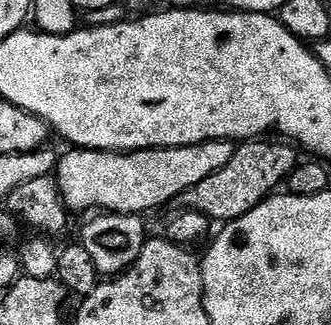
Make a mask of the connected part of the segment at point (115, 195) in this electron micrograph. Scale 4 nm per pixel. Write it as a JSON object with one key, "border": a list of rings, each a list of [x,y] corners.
{"border":[[[220,140],[217,142],[202,142],[196,146],[169,146],[158,150],[132,150],[130,152],[116,152],[114,150],[80,150],[78,148],[68,149],[68,154],[58,159],[57,162],[57,181],[60,196],[63,199],[63,205],[68,211],[87,210],[83,212],[99,211],[110,212],[112,214],[138,214],[146,215],[146,210],[155,210],[158,206],[163,206],[166,202],[174,203],[181,197],[186,190],[193,188],[197,184],[201,184],[201,180],[205,180],[205,176],[213,176],[213,172],[217,172],[217,168],[225,168],[225,164],[229,164],[229,160],[234,156],[236,147],[230,141]]]}

